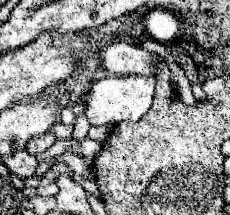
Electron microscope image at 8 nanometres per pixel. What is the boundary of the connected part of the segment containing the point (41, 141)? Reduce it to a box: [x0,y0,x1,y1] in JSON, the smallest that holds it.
[26,131,56,155]

